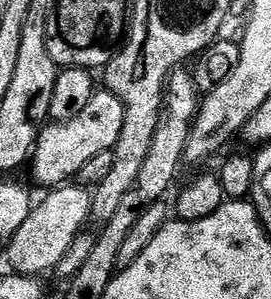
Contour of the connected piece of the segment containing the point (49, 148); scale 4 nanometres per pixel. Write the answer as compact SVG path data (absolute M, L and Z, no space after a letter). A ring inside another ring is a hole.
M105 89L95 90L91 95L88 105L71 119L47 122L43 131L38 131L32 145L40 145L40 151L32 151L32 154L40 159L42 179L54 179L59 185L65 184L77 171L82 171L86 163L93 161L97 155L102 155L111 150L117 144L122 132L122 122L125 119L125 108L121 100Z

